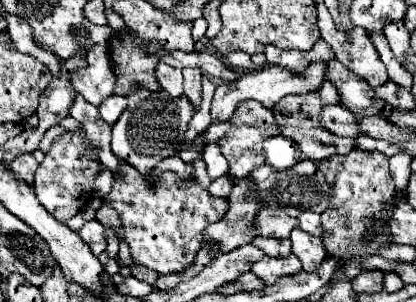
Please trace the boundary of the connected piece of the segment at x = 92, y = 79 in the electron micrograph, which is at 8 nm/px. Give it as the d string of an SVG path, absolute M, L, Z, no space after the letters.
M103 46L89 48L87 62L89 62L87 68L79 68L73 74L71 84L79 94L83 94L83 98L89 104L99 106L105 98L109 98L113 94L115 74L109 66L107 50Z

